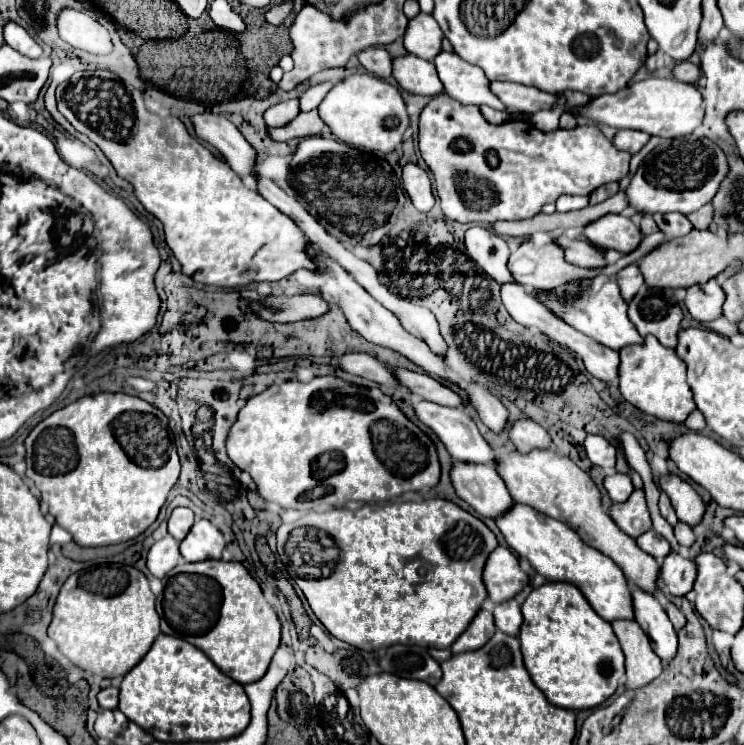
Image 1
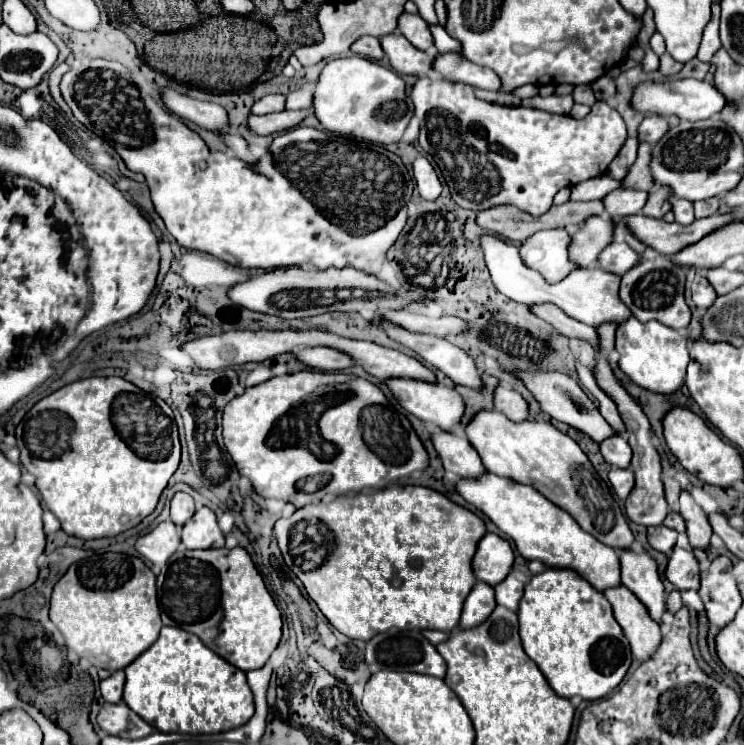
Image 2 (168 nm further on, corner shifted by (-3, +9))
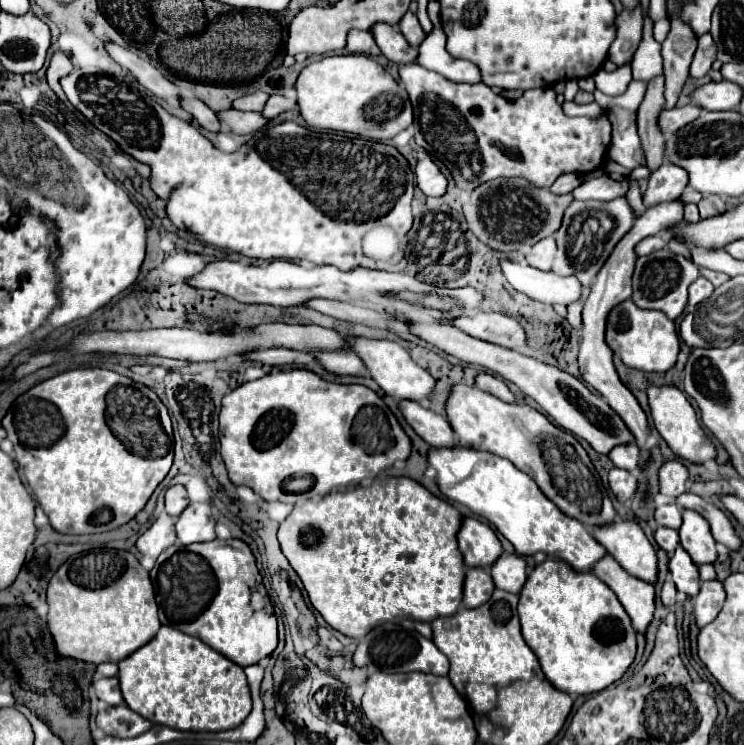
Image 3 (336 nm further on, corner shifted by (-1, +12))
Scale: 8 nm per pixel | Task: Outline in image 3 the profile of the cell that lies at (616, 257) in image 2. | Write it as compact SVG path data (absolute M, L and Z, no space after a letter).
M649 236L647 240L643 240L643 242L639 242L637 244L637 254L639 256L647 256L647 254L651 254L651 252L655 252L655 250L661 250L661 248L665 248L665 244L667 244L669 240L665 240L663 236Z

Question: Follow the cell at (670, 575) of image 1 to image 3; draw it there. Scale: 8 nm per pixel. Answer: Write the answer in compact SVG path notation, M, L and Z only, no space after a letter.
M679 546L669 562L669 570L673 576L673 582L677 586L677 590L685 596L697 596L699 586L701 586L701 578L699 578L699 570L693 564L691 556Z

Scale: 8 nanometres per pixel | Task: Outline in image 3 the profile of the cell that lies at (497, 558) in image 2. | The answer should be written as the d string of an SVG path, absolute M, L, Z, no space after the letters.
M463 516L461 530L457 532L457 542L467 566L487 568L501 554L501 542L497 540L495 532L477 518Z

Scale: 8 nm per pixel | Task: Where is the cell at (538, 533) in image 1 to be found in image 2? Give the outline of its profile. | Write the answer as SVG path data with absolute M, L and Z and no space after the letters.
M487 473L479 479L459 481L457 491L467 503L483 511L509 539L513 539L517 551L527 561L539 559L547 567L573 569L601 593L621 585L619 555L611 547L597 541L593 535L585 533L575 523L575 519L567 515L567 511L561 511L561 507L549 503L533 487Z

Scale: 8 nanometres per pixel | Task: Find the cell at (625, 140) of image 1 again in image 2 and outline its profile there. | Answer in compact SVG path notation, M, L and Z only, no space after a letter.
M649 115L641 121L637 129L637 139L645 143L657 143L665 135L667 127L667 119L661 119L659 115Z

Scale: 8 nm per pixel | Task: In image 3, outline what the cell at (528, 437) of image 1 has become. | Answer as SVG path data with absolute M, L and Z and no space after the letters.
M479 372L479 374L475 376L475 386L477 386L479 390L485 390L485 392L501 398L503 402L515 402L513 392L511 392L511 390L507 388L507 384L505 384L501 378L497 378L495 374Z

